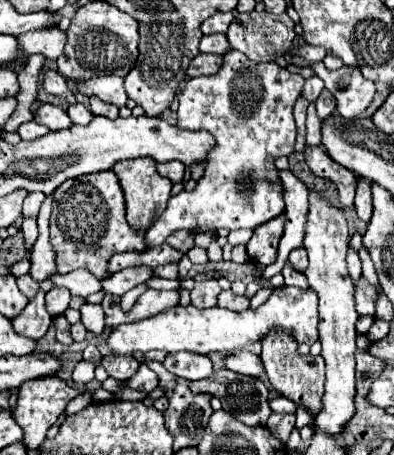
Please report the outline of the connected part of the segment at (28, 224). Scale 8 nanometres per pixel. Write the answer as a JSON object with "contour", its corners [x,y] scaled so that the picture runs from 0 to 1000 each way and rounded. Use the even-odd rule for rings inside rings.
{"contour":[[[69,477],[69,481],[58,481],[53,503],[58,503],[58,512],[63,512],[69,543],[84,543],[84,534],[89,534],[89,525],[94,525],[94,481],[89,481],[89,477]]]}

